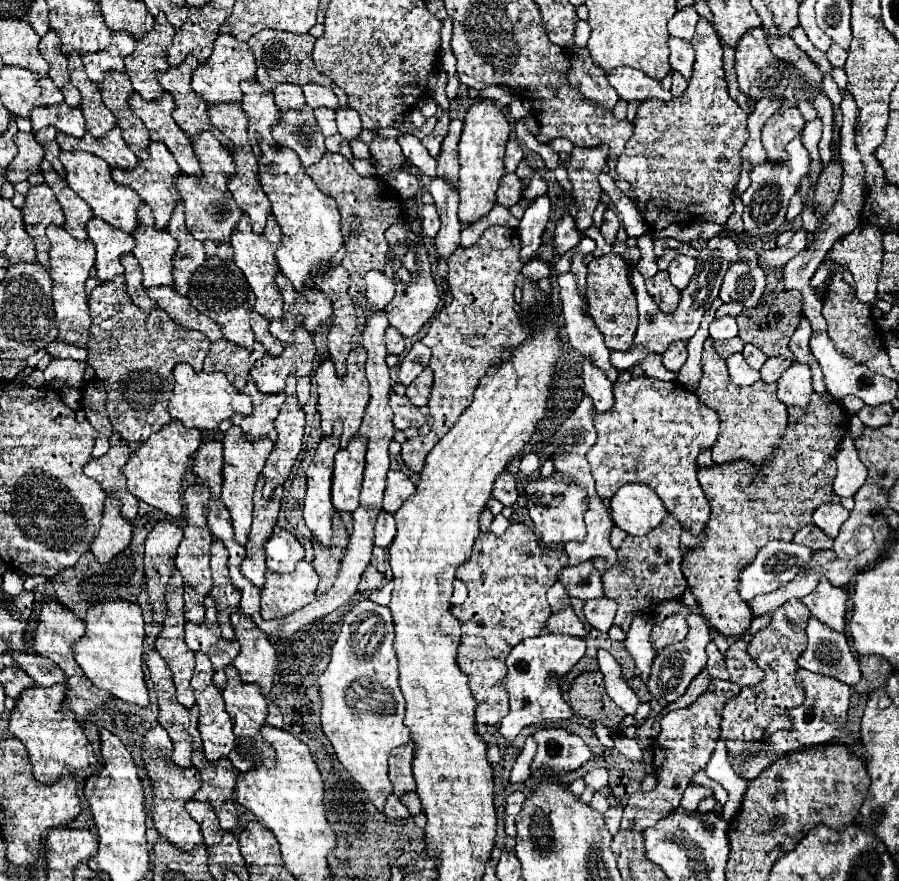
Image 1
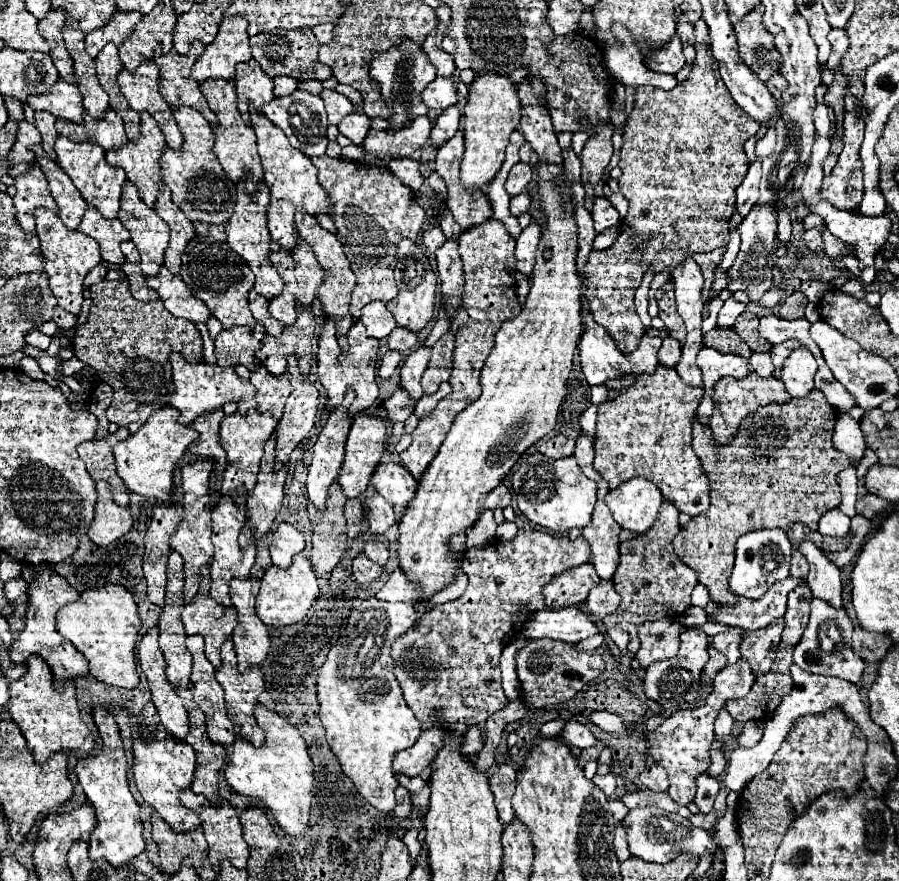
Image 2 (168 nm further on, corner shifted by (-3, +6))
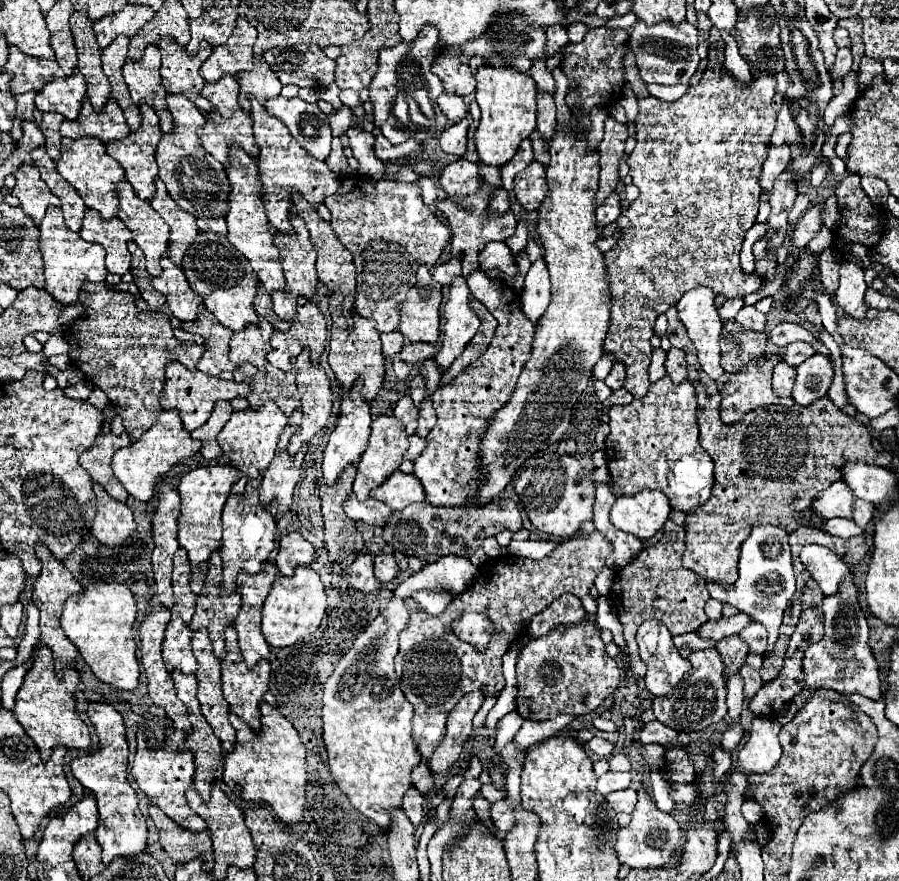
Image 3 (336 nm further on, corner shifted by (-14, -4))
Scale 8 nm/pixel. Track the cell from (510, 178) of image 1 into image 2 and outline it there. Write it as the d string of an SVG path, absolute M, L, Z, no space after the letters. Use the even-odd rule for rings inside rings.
M517 163L517 165L511 169L511 173L509 173L507 181L505 181L505 189L507 189L507 193L509 193L511 197L523 193L525 187L529 185L529 181L531 181L531 175L533 175L533 171L531 171L529 165L525 165L525 163Z

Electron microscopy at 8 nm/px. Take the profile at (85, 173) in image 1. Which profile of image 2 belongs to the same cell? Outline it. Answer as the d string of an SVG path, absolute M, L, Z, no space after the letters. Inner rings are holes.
M57 137L55 153L57 153L59 167L71 177L73 185L81 191L83 199L95 205L105 219L115 219L121 205L121 189L123 189L123 183L127 181L125 171L119 167L111 167L105 161L105 151L95 143L75 143L75 141L69 141L67 137Z

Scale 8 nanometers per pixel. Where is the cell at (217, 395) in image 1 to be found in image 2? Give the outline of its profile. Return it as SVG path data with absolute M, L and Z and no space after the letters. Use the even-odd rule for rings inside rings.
M171 353L169 357L173 365L173 383L175 383L175 393L171 395L169 405L179 409L181 425L191 425L199 415L207 415L215 409L221 409L229 401L249 401L255 397L255 387L241 379L233 367L219 367L211 363L189 363L183 355Z

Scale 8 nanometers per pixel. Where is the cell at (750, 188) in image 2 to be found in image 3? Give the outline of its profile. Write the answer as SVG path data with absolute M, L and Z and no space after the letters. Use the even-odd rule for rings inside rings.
M784 143L782 147L770 147L768 149L768 159L766 159L764 167L762 167L762 177L760 177L762 189L772 191L774 179L788 167L790 161L792 161L790 143Z

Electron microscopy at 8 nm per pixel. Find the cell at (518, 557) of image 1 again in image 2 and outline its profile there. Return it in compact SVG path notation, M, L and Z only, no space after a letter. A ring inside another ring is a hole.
M519 529L519 533L509 541L493 541L485 547L465 549L461 569L467 573L469 585L463 597L451 603L431 607L419 617L419 623L415 623L407 633L403 633L395 641L391 651L397 665L395 677L415 717L427 725L433 719L431 711L437 709L441 711L439 721L447 721L449 725L461 721L461 731L465 733L467 727L485 723L495 711L501 711L507 705L499 669L499 655L503 647L521 633L523 623L529 615L543 609L543 585L547 585L553 575L575 565L587 563L589 555L589 543L583 537L571 541L569 537L555 537L547 531L535 529Z

